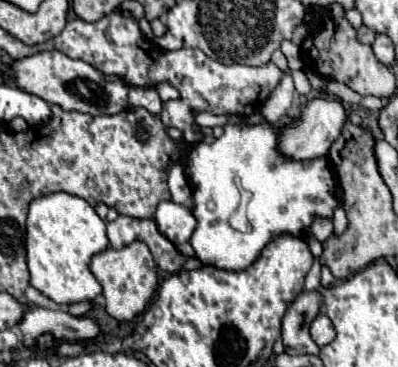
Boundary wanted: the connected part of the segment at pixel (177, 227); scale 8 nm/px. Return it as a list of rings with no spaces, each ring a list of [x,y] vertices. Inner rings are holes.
[[[171,200],[167,202],[161,202],[161,206],[157,206],[157,212],[155,212],[155,222],[157,222],[157,228],[159,232],[169,238],[175,246],[177,244],[185,244],[193,230],[195,230],[195,216],[191,214],[189,208],[181,206],[181,204],[175,204]]]

